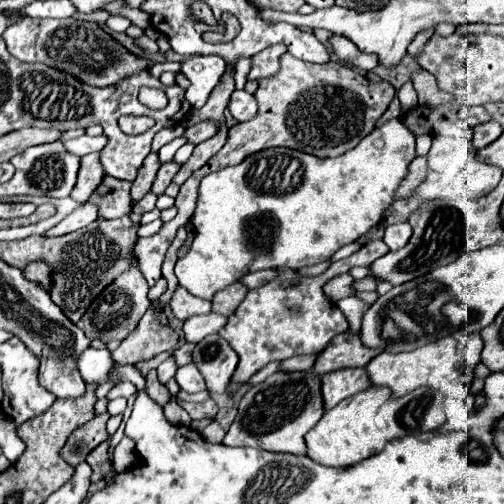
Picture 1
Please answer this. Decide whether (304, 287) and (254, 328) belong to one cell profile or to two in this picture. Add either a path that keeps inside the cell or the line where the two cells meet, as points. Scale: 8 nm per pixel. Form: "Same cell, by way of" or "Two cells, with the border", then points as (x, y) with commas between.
Same cell, by way of (255, 314)

